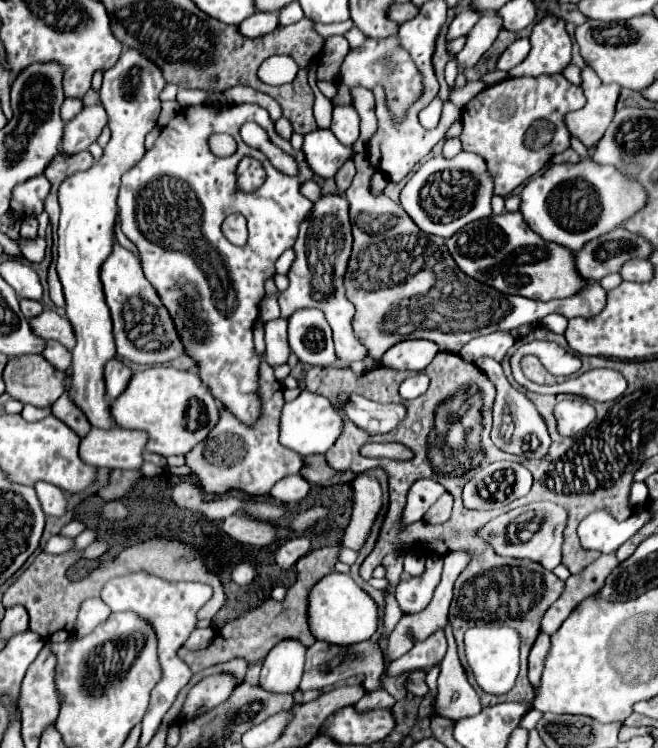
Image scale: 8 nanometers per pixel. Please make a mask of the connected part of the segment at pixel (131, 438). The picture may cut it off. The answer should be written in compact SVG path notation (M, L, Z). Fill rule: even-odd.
M93 428L79 446L79 456L91 466L139 470L143 466L143 452L147 446L147 432L111 428Z

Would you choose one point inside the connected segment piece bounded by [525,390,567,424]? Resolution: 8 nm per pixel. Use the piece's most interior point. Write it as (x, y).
(546, 404)

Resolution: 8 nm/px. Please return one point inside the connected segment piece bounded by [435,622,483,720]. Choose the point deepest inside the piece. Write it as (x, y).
(457, 699)

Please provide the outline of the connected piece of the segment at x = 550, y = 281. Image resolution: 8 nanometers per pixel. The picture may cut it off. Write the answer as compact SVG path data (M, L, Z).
M519 212L489 216L467 224L445 244L467 276L487 282L503 294L521 294L525 298L547 302L555 298L571 298L593 284L591 280L579 276L575 268L575 256L569 248L543 240L523 222L525 220Z

